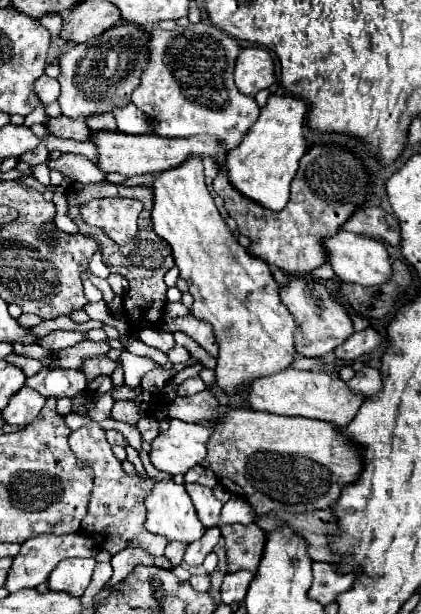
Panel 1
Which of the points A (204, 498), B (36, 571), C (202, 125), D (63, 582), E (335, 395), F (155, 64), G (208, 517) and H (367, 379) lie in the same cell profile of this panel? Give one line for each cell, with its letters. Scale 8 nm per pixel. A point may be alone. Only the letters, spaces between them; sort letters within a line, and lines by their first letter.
A G
B
C F
D
E
H

